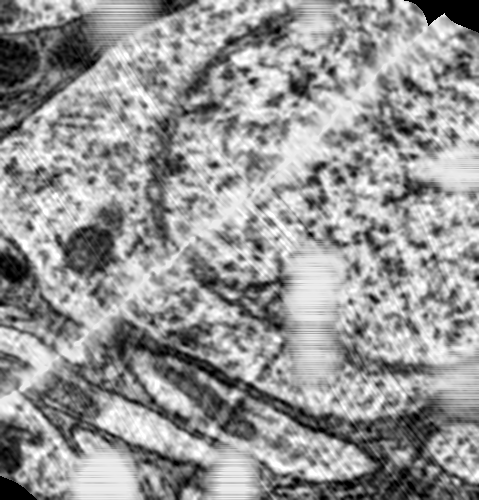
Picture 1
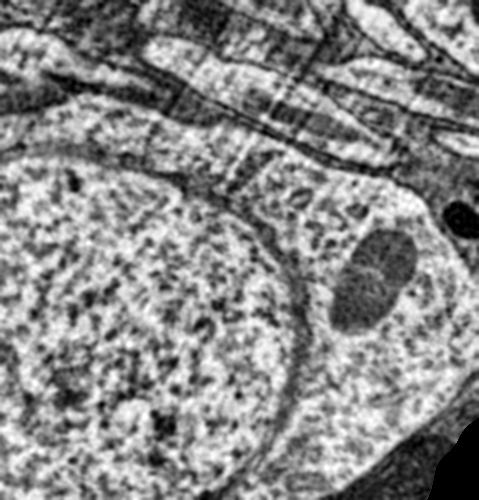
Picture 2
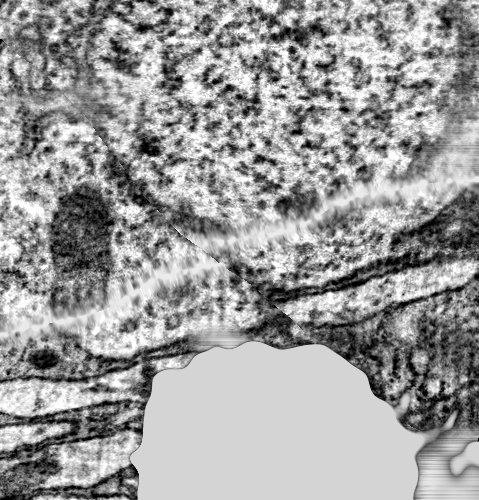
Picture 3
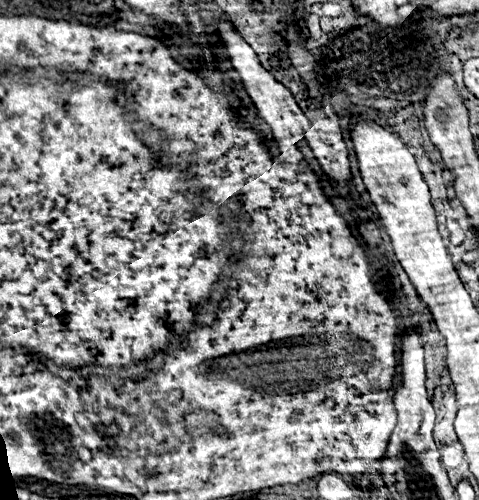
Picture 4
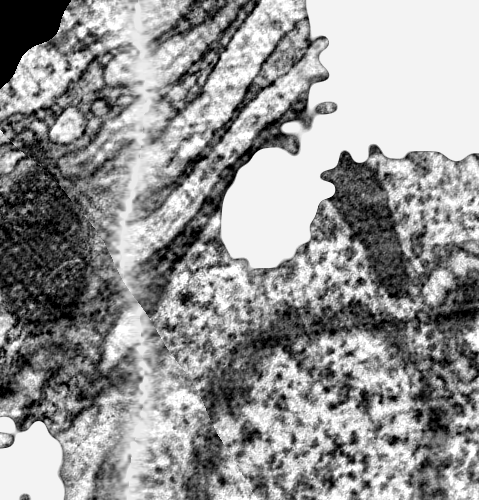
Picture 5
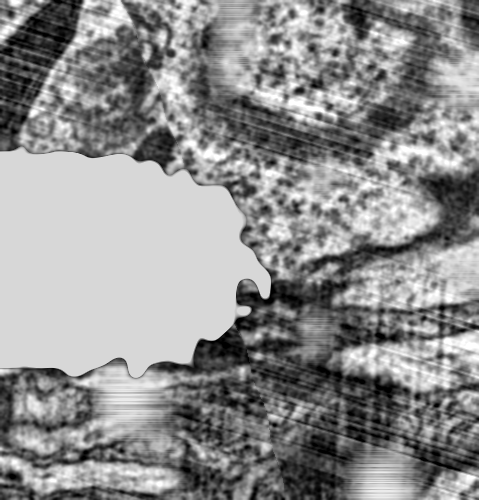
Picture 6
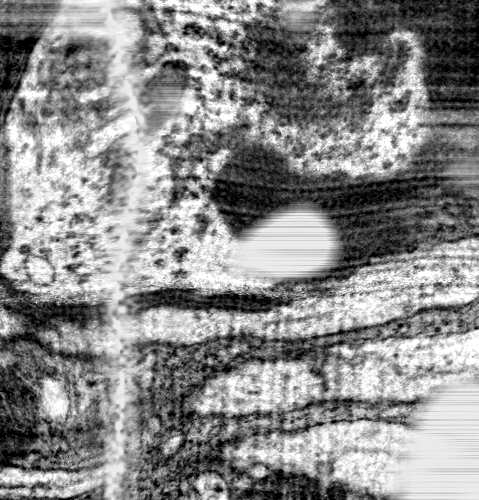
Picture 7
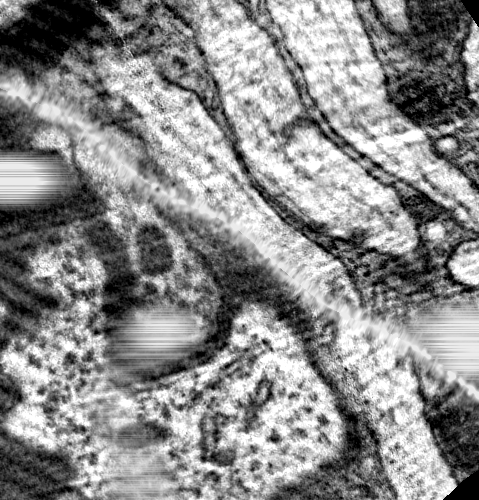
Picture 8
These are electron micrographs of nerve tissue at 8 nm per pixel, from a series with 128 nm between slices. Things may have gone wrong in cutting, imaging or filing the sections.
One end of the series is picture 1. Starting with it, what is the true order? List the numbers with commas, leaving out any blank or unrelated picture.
1, 2, 3, 4, 5, 6, 7, 8

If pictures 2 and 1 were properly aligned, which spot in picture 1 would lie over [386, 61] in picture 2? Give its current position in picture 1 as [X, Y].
[96, 420]

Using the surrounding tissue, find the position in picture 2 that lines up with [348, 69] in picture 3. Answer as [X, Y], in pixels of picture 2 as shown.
[25, 320]

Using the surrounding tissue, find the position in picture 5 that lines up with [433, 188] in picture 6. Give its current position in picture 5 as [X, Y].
[160, 469]

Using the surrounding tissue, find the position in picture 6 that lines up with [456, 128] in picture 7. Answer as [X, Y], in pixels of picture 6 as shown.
[457, 120]

